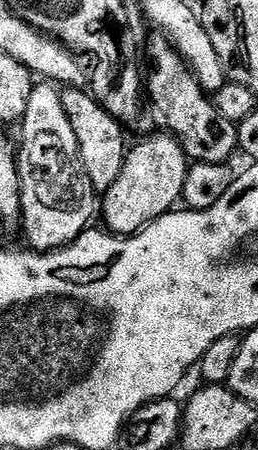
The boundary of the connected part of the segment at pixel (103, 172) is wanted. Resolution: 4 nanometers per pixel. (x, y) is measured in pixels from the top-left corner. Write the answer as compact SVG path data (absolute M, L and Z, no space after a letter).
M66 88L61 93L61 99L63 110L75 131L79 157L91 185L97 193L109 191L111 185L115 185L115 181L119 179L119 173L123 169L127 150L126 128L122 127L121 122L115 117L111 117L111 113L107 113L107 109L103 109L103 105L99 105L99 101L94 99L90 92L82 88Z

